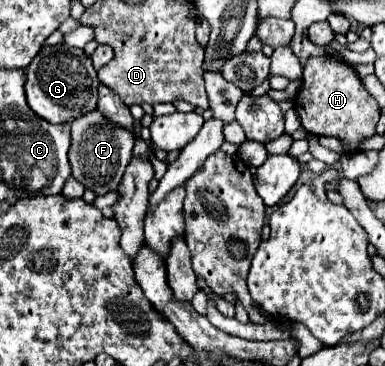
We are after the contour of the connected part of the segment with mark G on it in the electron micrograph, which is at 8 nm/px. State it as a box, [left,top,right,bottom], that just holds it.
[24,43,100,123]

